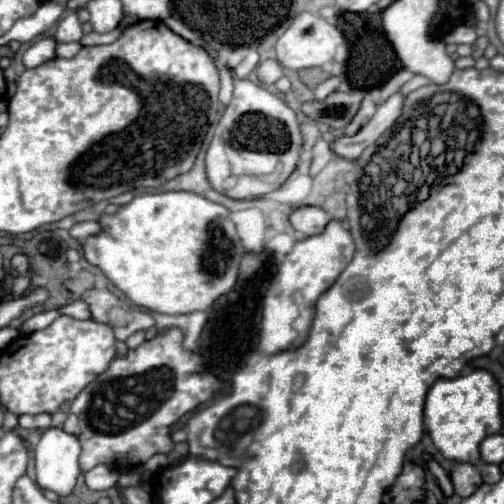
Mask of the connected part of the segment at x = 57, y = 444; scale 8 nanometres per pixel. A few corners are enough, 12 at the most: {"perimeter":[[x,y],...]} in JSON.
{"perimeter":[[45,430],[35,446],[39,488],[69,496],[81,474],[79,440]]}

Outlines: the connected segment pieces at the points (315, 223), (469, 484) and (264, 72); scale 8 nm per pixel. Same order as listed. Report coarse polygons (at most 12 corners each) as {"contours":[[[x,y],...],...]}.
{"contours":[[[303,206],[289,220],[307,236],[321,234],[331,216],[321,208]],[[459,464],[451,482],[459,496],[471,496],[481,486],[475,464]],[[263,60],[257,78],[263,86],[275,84],[283,76],[277,60]]]}

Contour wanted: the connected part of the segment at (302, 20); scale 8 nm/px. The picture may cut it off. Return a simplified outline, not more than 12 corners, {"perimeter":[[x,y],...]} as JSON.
{"perimeter":[[303,12],[277,42],[289,70],[325,66],[343,34]]}

